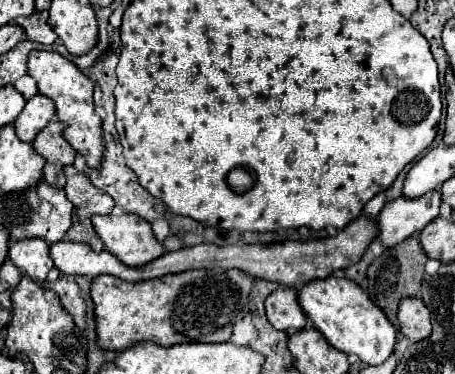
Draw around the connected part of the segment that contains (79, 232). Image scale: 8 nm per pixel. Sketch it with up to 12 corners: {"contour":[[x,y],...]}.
{"contour":[[73,165],[65,169],[65,193],[73,203],[69,241],[95,251],[103,243],[91,215],[109,215],[113,199]]}

